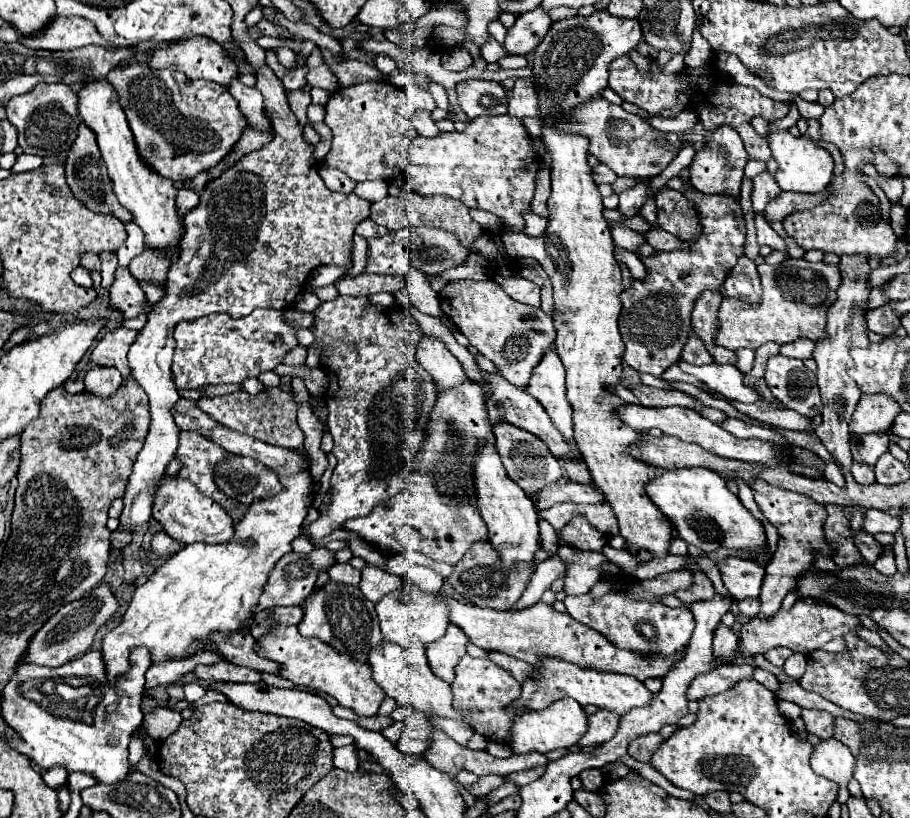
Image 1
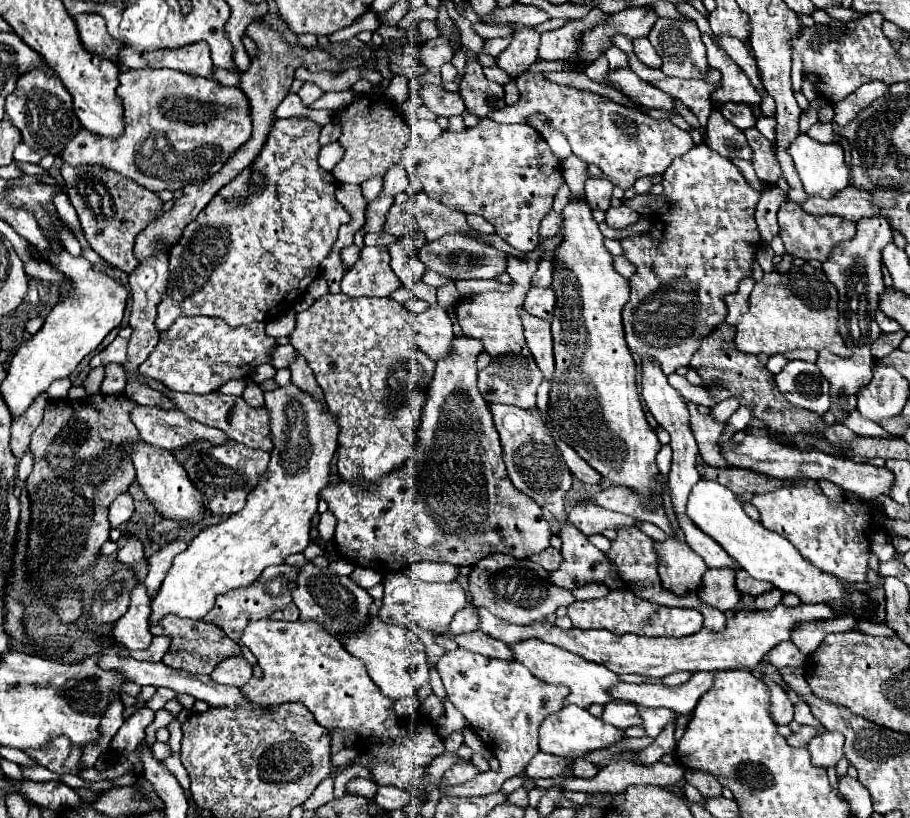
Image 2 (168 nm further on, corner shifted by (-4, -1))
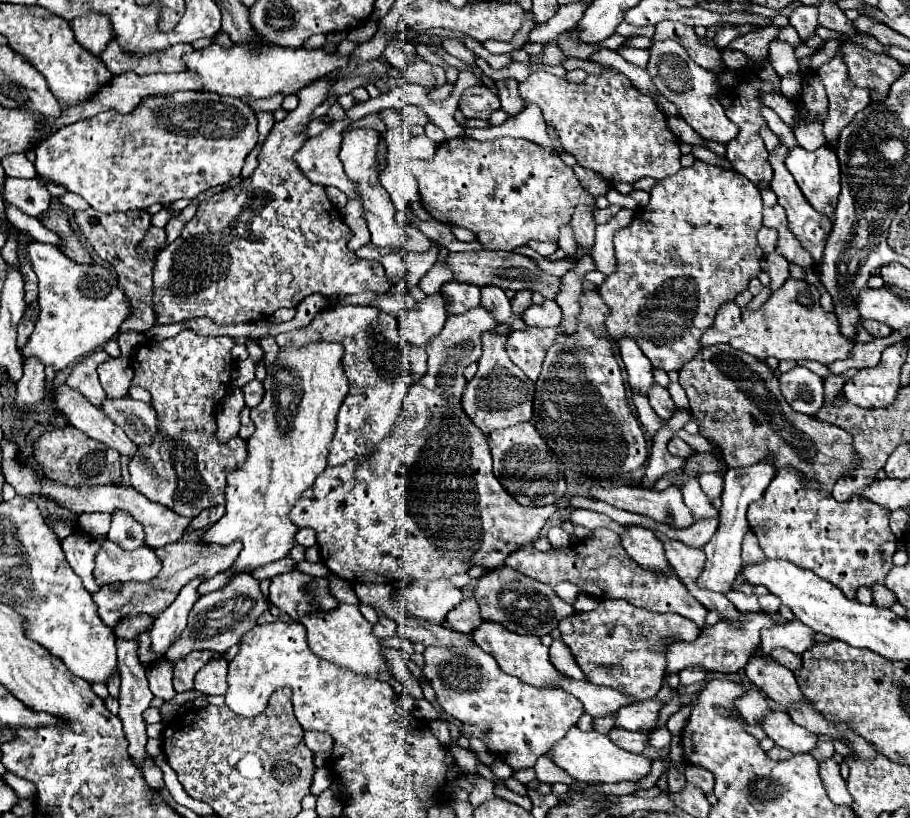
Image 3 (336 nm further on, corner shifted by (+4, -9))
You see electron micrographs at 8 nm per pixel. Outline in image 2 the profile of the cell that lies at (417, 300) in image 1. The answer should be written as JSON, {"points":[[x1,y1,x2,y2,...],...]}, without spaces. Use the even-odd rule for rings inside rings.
{"points":[[406,235,388,246,390,253,390,267,398,275,402,285,411,290,416,281,422,279,426,267,418,259,418,249,426,243,424,235],[406,238,406,239,403,239]]}

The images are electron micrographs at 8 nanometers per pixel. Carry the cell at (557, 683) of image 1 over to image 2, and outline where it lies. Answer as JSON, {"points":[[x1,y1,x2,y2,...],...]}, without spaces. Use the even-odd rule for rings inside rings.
{"points":[[528,639,526,643,516,643,512,647,514,651,514,659,518,663,522,663,528,671,532,671,532,675,544,683,550,683,550,685,566,685,570,689,568,697,564,699,564,703,576,703,580,707,588,707,592,703,598,703,598,705,606,705,610,703,614,697,610,693,612,687,616,687,620,683,620,677,616,673,612,673,610,669,598,665,598,663,592,663,592,661,586,661,586,659,580,659,578,655,566,651,566,649,560,649,556,645,548,645,540,639]]}

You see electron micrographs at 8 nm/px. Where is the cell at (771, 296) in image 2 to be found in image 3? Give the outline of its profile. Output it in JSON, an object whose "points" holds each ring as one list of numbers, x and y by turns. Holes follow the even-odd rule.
{"points":[[788,277,786,283,770,295,770,299,762,305,762,309,744,311,742,319,748,327,748,333,738,339,732,339,730,345,762,361,766,357,780,359,777,369,781,373,793,369,797,365,796,361,800,359,810,359,824,365,838,359,846,359,854,345,840,333,838,317,834,313,826,313,820,307,820,291,814,285,808,285,806,281,792,277],[782,359,792,359,792,361,782,361]]}

